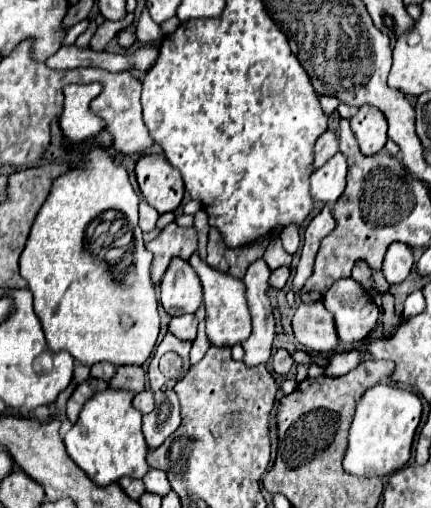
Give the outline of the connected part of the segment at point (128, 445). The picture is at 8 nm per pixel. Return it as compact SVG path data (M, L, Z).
M105 389L95 393L81 409L77 423L65 435L65 447L69 457L87 473L87 477L97 485L117 483L121 477L129 475L141 479L147 471L147 445L141 433L141 413L133 407L133 397L129 391Z

